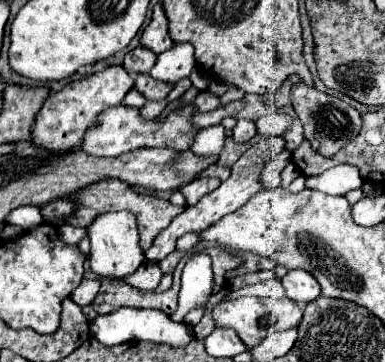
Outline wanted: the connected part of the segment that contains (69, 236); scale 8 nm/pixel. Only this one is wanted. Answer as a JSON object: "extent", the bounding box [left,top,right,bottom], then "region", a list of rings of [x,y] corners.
{"extent":[59,225,87,245],"region":[[[63,225],[59,227],[61,239],[67,245],[77,245],[83,237],[87,237],[87,229],[85,227],[75,227],[75,225]]]}

